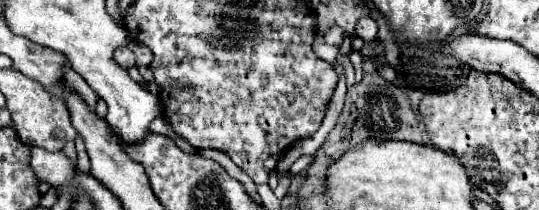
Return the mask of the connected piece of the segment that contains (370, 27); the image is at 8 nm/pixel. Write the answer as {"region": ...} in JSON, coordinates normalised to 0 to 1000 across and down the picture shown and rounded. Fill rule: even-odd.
{"region":[[[675,81],[675,90],[668,90],[664,119],[660,119],[664,176],[668,176],[672,195],[679,195],[679,205],[686,205],[686,195],[698,186],[698,148],[701,148],[701,119],[698,119],[698,100],[694,100],[690,81]]]}

